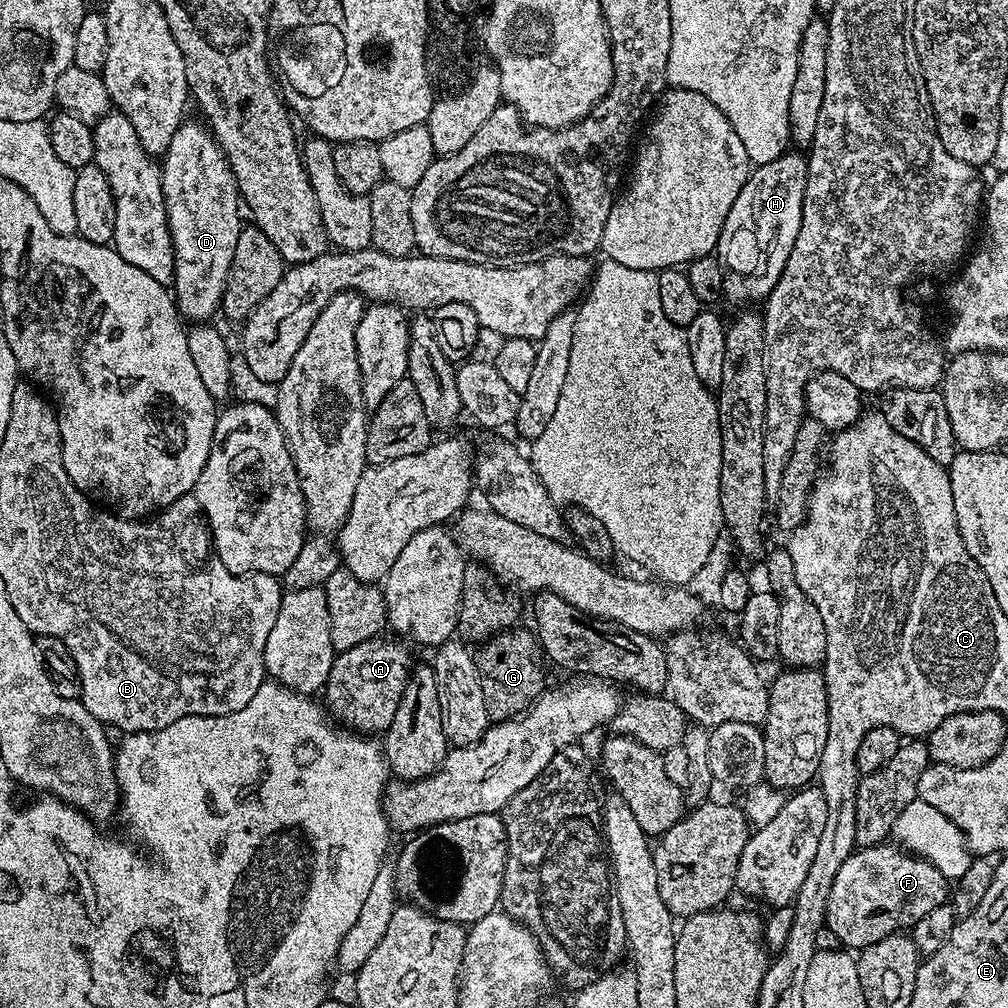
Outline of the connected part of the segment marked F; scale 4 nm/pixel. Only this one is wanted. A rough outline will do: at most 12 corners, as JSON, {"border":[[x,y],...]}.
{"border":[[895,843],[842,862],[824,919],[845,949],[949,903],[938,866]]}

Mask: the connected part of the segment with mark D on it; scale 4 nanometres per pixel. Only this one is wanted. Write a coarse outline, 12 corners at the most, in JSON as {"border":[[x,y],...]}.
{"border":[[203,123],[160,174],[185,321],[221,307],[242,197]]}

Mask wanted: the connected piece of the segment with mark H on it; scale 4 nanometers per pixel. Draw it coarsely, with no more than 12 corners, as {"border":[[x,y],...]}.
{"border":[[799,151],[753,167],[715,255],[724,295],[767,300],[802,226]]}

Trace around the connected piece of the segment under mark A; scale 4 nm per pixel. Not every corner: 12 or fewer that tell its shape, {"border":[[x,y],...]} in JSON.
{"border":[[403,639],[337,652],[327,707],[387,732],[414,664]]}

